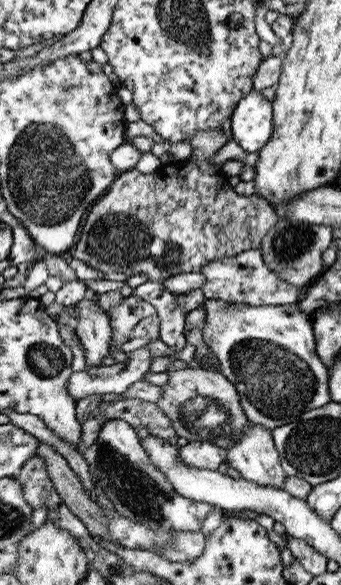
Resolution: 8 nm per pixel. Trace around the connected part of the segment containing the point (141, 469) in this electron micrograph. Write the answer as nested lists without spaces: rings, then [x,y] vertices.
[[[119,418],[107,419],[96,441],[82,454],[94,480],[115,505],[116,512],[151,530],[191,530],[197,532],[201,522],[215,505],[195,502],[181,496],[171,482],[152,464],[135,427]]]

